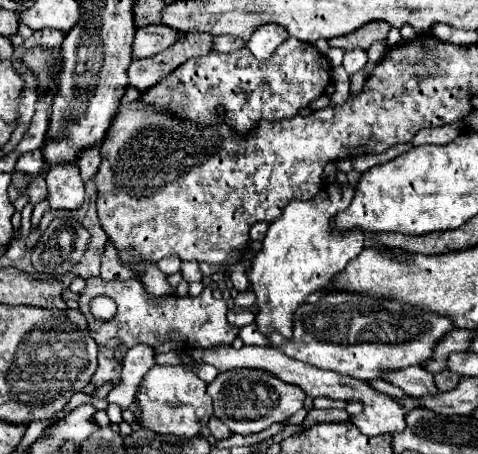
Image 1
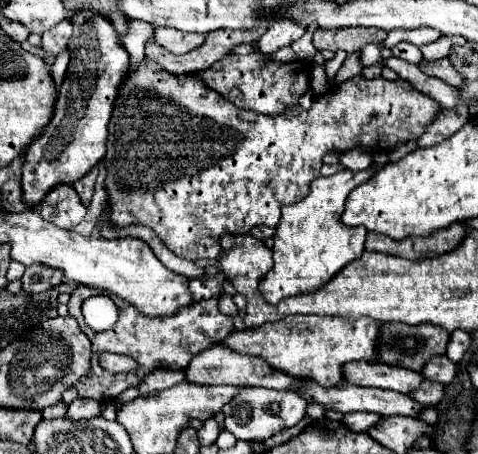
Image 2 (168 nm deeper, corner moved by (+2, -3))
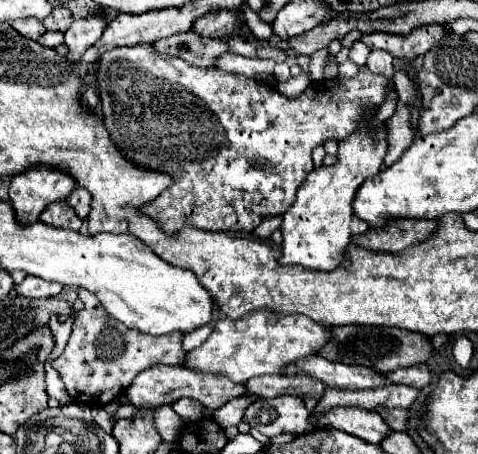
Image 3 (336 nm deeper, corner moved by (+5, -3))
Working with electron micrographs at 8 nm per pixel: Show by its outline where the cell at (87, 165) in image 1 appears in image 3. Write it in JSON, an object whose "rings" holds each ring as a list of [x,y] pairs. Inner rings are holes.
{"rings":[[[83,187],[73,189],[73,193],[67,197],[67,205],[69,205],[71,209],[75,209],[77,217],[81,217],[81,219],[87,217],[87,213],[89,213],[89,203],[91,203],[91,195],[89,195],[89,191],[83,189]]]}

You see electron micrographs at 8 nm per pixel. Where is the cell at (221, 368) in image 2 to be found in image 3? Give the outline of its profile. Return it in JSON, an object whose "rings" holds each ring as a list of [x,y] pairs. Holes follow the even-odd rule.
{"rings":[[[183,365],[149,367],[125,391],[125,397],[129,399],[129,403],[133,407],[151,407],[151,409],[155,409],[155,407],[165,405],[165,403],[175,403],[181,397],[191,397],[191,399],[201,401],[205,407],[211,407],[211,411],[217,411],[219,407],[223,407],[231,399],[236,399],[243,394],[244,387],[242,385],[227,381],[227,377],[223,377],[223,375],[197,373],[197,371],[191,371],[191,369],[183,367]]]}

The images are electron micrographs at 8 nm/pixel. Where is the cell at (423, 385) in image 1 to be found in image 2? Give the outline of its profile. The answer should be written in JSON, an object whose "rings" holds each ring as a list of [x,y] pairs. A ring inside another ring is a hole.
{"rings":[[[348,363],[344,367],[344,377],[348,383],[362,385],[362,387],[380,387],[380,389],[392,389],[398,393],[410,393],[420,387],[422,373],[416,371],[406,371],[402,367],[386,365],[386,363]]]}

